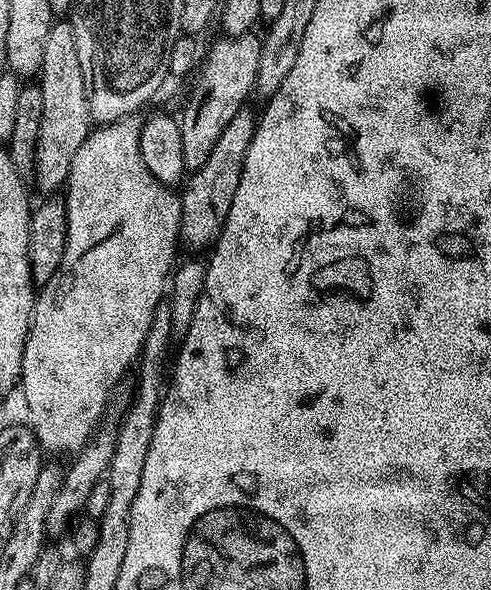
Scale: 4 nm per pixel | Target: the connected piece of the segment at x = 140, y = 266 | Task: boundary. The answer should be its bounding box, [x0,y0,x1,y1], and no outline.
[21,115,183,456]

